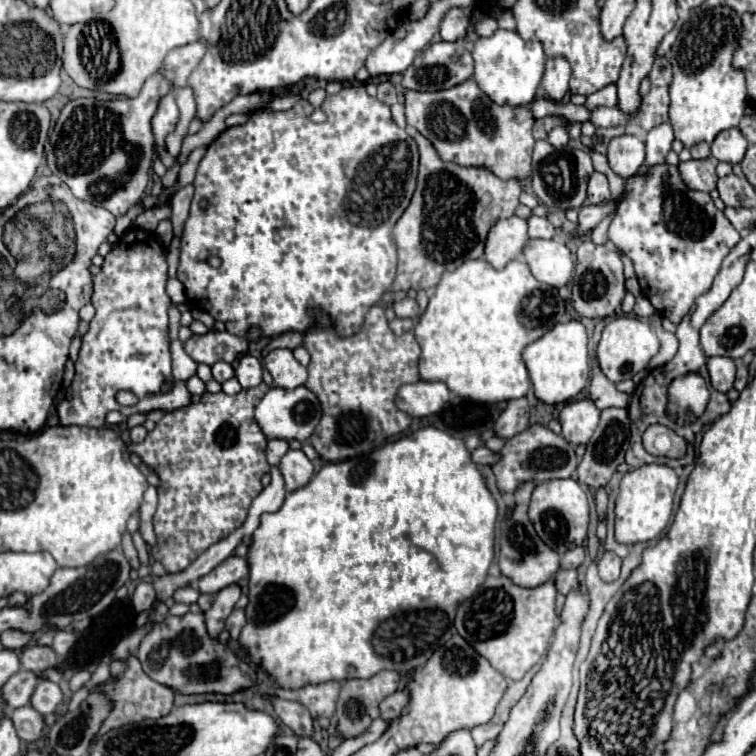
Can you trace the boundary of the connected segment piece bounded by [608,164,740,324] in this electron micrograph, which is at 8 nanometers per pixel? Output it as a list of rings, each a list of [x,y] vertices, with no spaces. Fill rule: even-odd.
[[[658,164],[648,174],[626,180],[624,200],[610,222],[608,238],[634,262],[642,294],[656,312],[678,324],[694,300],[710,290],[722,260],[738,244],[740,234],[714,206],[708,192],[688,190],[678,168]]]

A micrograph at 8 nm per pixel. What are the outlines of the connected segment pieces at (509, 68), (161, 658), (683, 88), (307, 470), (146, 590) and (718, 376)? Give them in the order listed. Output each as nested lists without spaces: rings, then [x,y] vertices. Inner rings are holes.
[[[496,30],[490,38],[478,38],[472,48],[474,56],[474,80],[492,98],[492,102],[500,106],[528,106],[536,98],[536,90],[540,86],[546,56],[542,50],[542,44],[538,40],[526,42],[518,36],[518,32],[508,30]]]
[[[188,612],[184,616],[166,616],[164,622],[156,624],[142,638],[136,656],[152,680],[184,694],[232,694],[256,682],[254,670],[244,658],[208,636],[204,614]]]
[[[716,6],[690,16],[668,52],[674,68],[670,86],[670,124],[676,140],[686,148],[692,148],[696,142],[712,144],[718,132],[738,126],[744,116],[746,80],[744,72],[732,66],[732,54],[738,48],[740,34],[740,16],[726,6]]]
[[[288,450],[288,454],[280,462],[280,470],[282,470],[288,492],[308,484],[308,480],[314,474],[314,466],[302,450]]]
[[[140,582],[132,594],[132,606],[136,612],[144,612],[144,610],[150,610],[154,602],[154,588],[152,584],[148,582]]]
[[[708,358],[708,372],[710,382],[718,392],[728,392],[734,386],[736,366],[732,358]]]

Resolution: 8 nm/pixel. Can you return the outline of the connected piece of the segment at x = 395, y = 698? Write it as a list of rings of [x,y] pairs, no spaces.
[[[396,690],[394,694],[390,694],[382,704],[380,704],[380,710],[382,710],[382,718],[384,720],[394,720],[402,714],[404,706],[408,704],[408,690]]]

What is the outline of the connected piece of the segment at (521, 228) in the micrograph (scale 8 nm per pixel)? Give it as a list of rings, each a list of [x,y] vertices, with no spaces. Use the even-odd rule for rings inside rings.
[[[510,216],[492,226],[484,258],[496,270],[502,270],[510,260],[514,260],[522,252],[526,242],[528,242],[528,222],[518,216]]]

